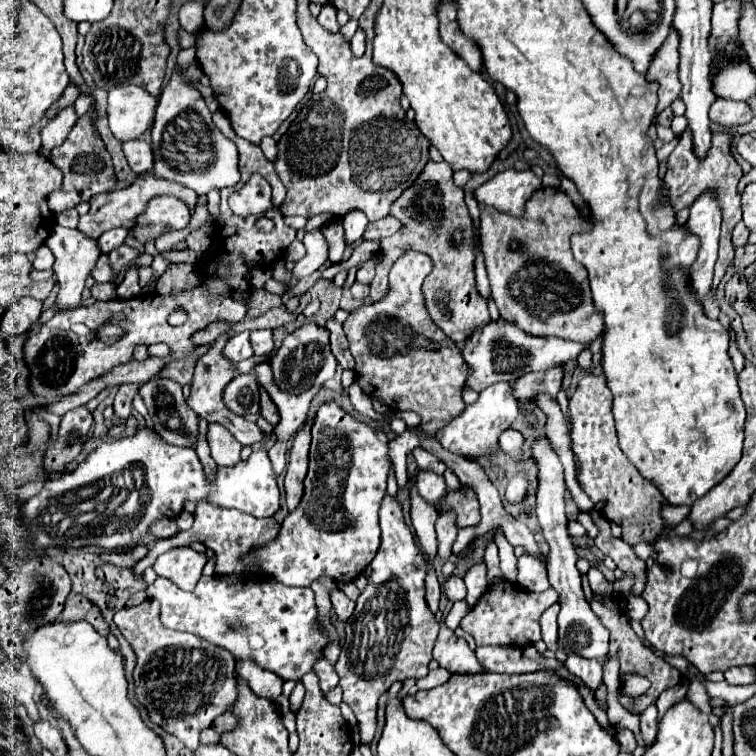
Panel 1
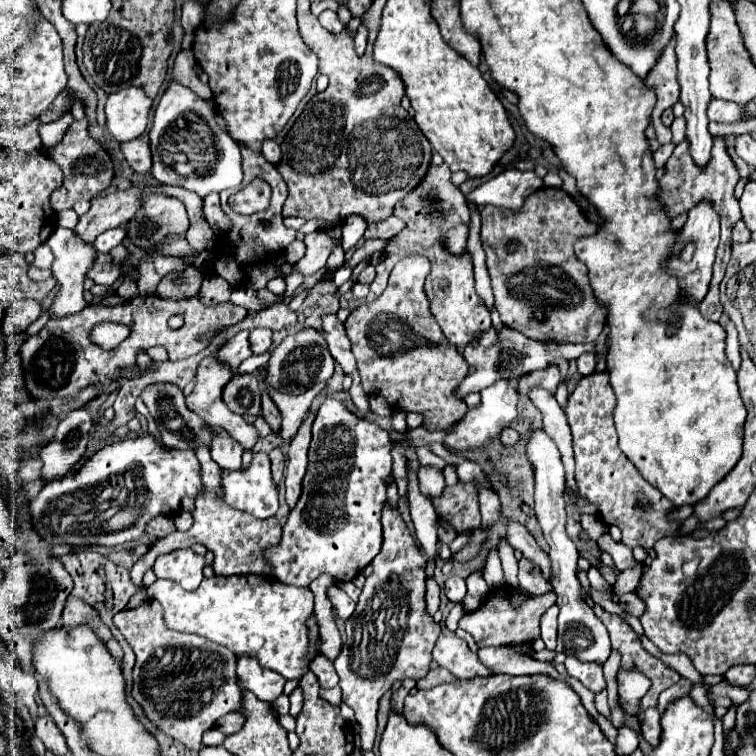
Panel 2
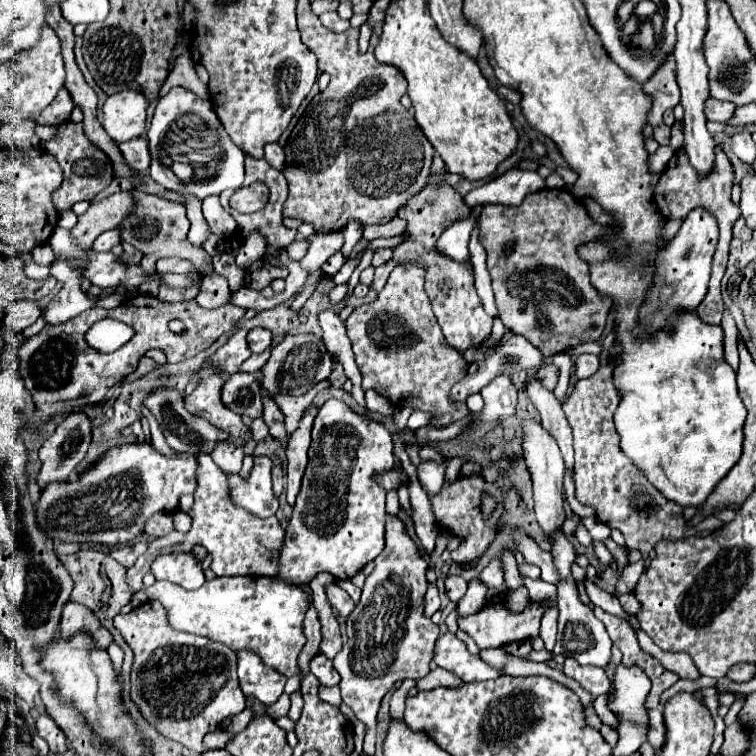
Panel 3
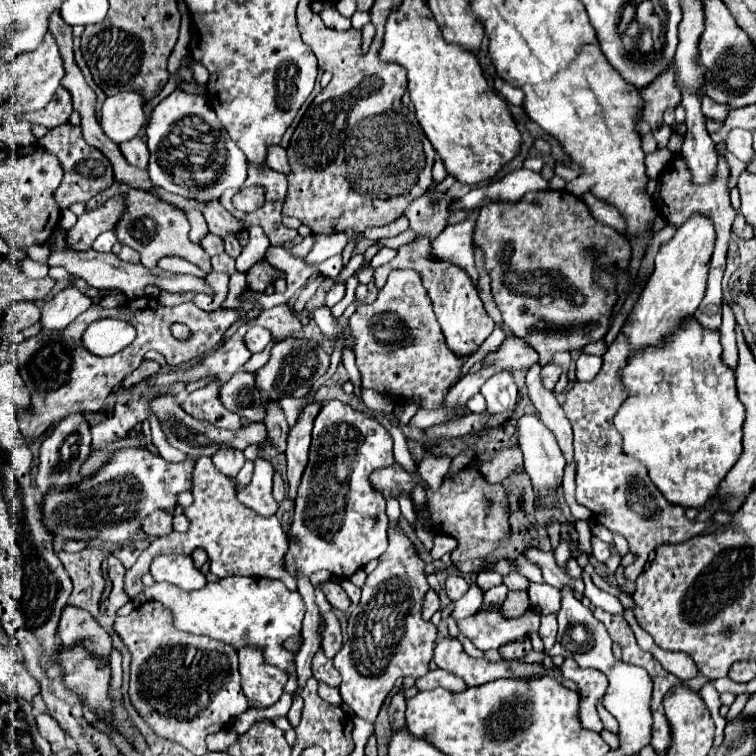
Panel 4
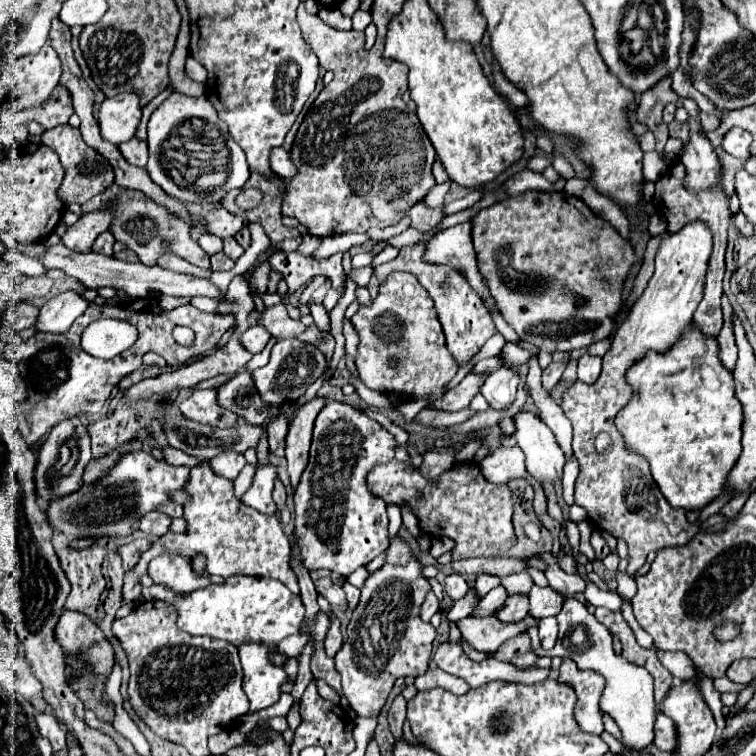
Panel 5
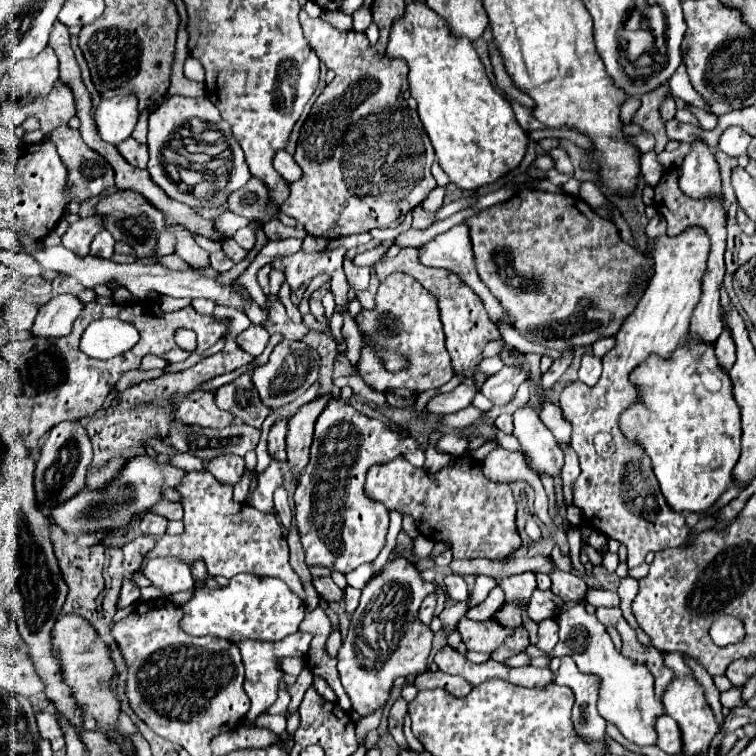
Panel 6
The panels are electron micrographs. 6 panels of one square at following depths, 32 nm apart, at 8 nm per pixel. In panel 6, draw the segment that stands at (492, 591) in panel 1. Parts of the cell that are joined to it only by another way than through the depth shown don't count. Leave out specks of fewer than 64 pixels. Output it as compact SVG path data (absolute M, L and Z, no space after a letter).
M462 618L458 622L458 630L460 630L462 642L466 644L468 650L488 652L488 654L492 654L508 636L512 636L516 632L514 628L502 626L494 618L488 618L488 620L482 620L482 622Z

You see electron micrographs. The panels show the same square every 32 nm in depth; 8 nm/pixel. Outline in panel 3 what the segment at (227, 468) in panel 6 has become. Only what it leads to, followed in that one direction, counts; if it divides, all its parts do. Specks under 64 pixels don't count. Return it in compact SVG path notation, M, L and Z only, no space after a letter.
M220 440L220 442L216 442L210 456L212 456L212 460L216 460L216 464L220 466L222 472L232 474L232 472L240 472L244 450L228 440Z

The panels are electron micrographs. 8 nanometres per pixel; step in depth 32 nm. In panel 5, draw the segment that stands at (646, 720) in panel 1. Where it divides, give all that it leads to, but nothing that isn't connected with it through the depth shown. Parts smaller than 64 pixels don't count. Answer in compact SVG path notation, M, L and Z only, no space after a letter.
M658 712L656 714L656 748L670 752L672 744L676 744L674 724L672 724L672 720L668 720L668 716Z

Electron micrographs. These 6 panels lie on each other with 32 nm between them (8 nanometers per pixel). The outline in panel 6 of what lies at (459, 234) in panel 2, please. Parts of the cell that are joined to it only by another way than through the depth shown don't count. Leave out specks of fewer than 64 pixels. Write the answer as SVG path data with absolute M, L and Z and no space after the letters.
M466 224L460 226L452 226L448 232L438 234L434 240L430 240L428 244L424 244L420 248L420 262L426 266L438 266L438 268L448 268L452 272L456 272L458 276L462 276L462 280L480 296L480 300L484 302L484 308L488 310L488 314L492 316L492 320L504 320L508 322L508 318L504 316L504 308L500 308L500 302L488 292L488 286L480 280L478 272L476 272L476 264L474 264L474 252L472 252L472 242L470 242L470 232Z

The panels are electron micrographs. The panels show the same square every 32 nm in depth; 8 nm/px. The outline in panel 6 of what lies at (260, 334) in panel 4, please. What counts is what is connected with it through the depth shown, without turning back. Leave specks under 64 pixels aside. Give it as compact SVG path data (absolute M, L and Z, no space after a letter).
M252 324L248 330L244 330L244 332L238 334L238 340L236 340L236 342L238 342L240 348L244 348L248 354L258 356L258 354L262 354L262 350L266 348L268 338L270 338L270 334L266 332L264 326L254 326L254 324Z

